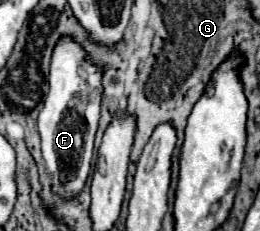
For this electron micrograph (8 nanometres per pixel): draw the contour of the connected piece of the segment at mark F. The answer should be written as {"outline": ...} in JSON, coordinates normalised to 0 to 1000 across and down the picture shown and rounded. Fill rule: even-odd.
{"outline":[[[242,152],[196,247],[188,316],[188,403],[173,455],[150,489],[150,576],[158,654],[181,706],[181,740],[204,758],[204,818],[235,853],[296,844],[342,766],[358,602],[381,532],[381,446],[388,446],[388,299],[335,264],[327,212],[265,152]]]}

